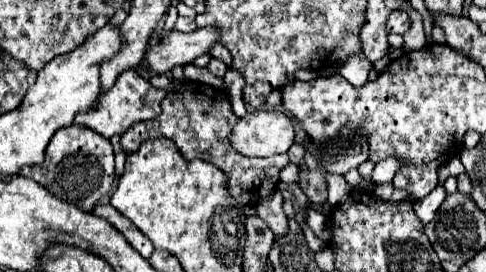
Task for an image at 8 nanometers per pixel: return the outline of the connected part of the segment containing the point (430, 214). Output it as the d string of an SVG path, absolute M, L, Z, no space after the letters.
M435 187L435 189L425 197L425 199L419 199L419 201L413 205L415 215L421 219L423 225L427 225L427 223L435 217L435 213L437 213L439 205L443 203L445 195L447 195L447 193L445 193L443 187Z

